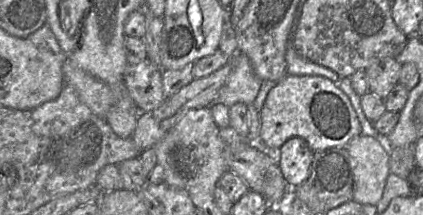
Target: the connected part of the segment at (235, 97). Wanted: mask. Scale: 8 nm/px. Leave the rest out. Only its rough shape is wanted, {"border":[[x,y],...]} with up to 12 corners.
{"border":[[236,53],[216,102],[253,104],[263,80]]}

